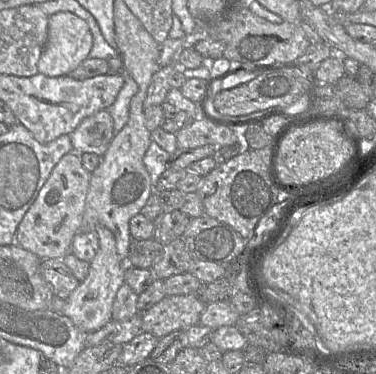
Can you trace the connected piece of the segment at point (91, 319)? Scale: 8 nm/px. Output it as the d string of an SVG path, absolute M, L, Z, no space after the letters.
M97 226L99 247L95 257L89 263L86 278L66 298L62 313L82 331L91 333L99 330L112 320L112 308L117 291L124 283L126 264L120 259L113 233L105 226Z

